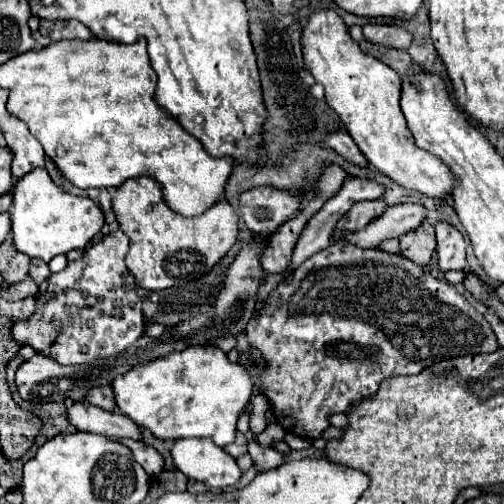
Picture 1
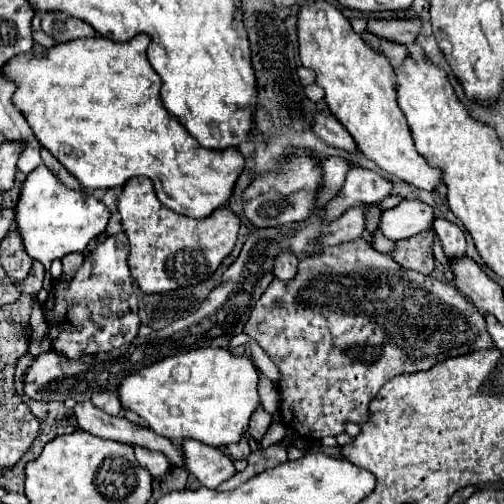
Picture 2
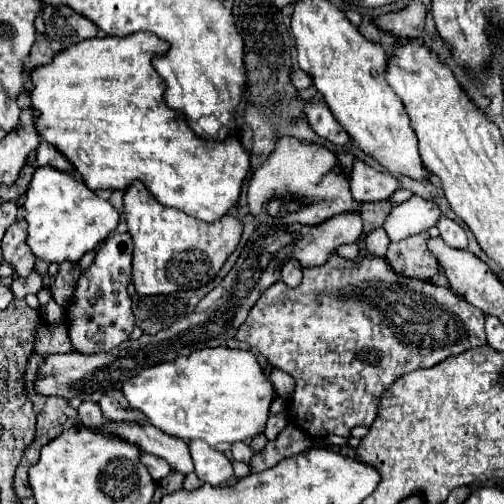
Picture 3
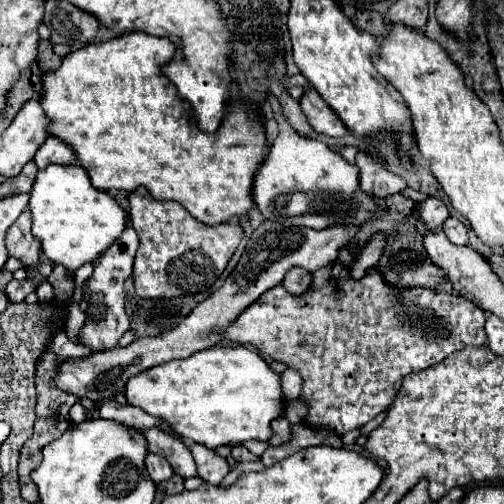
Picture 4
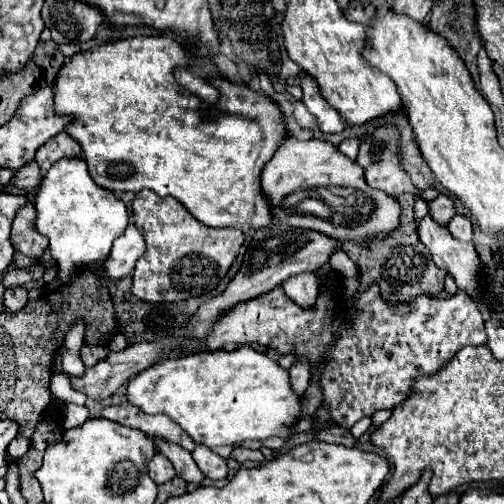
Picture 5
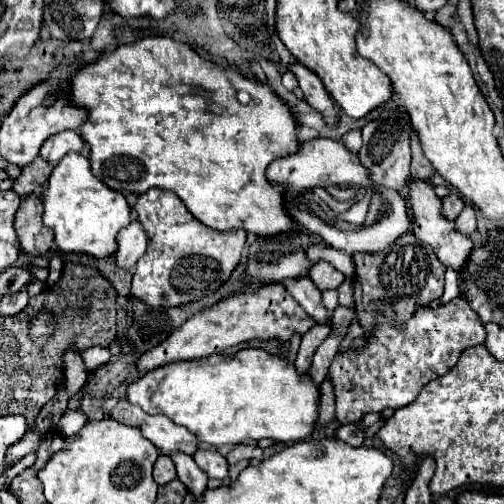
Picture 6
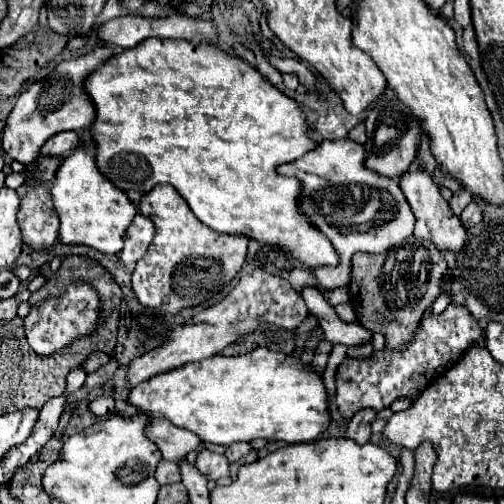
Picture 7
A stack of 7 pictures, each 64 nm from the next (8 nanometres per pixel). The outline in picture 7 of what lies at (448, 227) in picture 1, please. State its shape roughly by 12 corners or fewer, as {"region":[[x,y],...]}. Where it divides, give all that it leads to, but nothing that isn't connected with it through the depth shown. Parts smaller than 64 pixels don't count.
{"region":[[472,202],[462,210],[460,220],[466,228],[482,220],[482,208]]}

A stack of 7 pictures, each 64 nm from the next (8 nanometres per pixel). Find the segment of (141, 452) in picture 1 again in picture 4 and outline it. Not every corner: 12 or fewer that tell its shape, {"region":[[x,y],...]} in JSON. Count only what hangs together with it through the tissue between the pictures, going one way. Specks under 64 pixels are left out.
{"region":[[150,454],[146,470],[156,484],[174,474],[168,460]]}

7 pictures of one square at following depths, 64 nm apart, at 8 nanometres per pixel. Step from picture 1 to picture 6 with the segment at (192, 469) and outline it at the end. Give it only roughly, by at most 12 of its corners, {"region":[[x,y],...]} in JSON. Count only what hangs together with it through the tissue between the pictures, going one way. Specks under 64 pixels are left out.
{"region":[[198,450],[194,462],[210,478],[226,478],[228,462],[216,450]]}

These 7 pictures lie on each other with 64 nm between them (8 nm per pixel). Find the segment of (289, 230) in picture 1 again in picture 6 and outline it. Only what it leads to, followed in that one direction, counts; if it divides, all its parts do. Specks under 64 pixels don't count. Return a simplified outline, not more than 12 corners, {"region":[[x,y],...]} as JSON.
{"region":[[308,276],[288,278],[284,286],[312,316],[332,328],[322,292]]}

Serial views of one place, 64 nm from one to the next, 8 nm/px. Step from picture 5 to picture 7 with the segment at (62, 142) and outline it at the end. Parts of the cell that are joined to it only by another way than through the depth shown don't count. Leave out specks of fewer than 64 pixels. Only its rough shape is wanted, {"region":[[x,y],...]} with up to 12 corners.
{"region":[[76,132],[52,136],[40,156],[70,154],[78,146]]}

